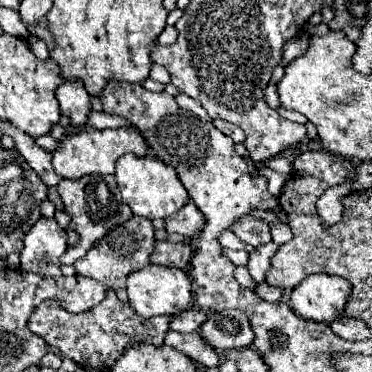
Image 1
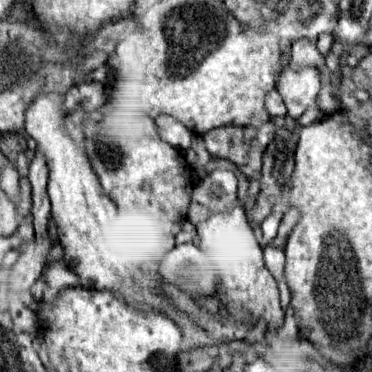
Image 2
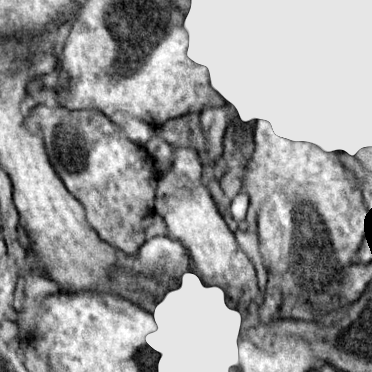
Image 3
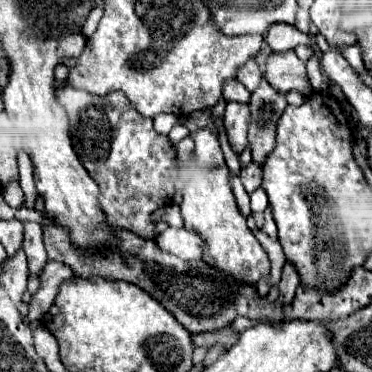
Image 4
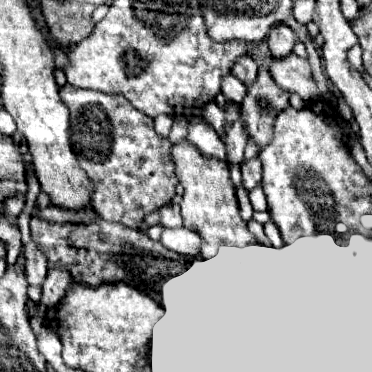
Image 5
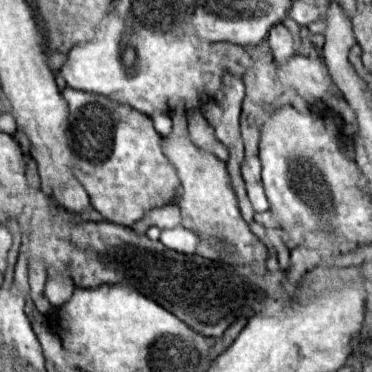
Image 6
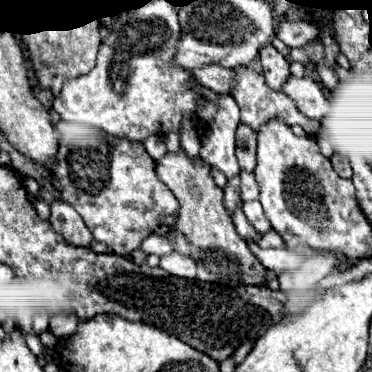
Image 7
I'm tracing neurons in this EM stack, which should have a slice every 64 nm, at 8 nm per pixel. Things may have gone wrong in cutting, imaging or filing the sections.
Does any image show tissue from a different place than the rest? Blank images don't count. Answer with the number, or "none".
1

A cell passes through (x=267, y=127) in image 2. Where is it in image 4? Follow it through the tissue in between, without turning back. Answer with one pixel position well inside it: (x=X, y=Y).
(x=237, y=115)

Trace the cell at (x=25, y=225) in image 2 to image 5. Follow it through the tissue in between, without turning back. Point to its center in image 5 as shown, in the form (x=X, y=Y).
(x=2, y=227)

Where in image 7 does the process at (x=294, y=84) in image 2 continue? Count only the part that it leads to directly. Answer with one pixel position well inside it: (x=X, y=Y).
(x=309, y=94)

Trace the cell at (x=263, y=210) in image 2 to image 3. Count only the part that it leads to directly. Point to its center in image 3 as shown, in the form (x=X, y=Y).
(x=232, y=185)

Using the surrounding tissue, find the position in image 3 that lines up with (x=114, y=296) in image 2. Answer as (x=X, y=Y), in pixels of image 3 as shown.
(x=92, y=297)

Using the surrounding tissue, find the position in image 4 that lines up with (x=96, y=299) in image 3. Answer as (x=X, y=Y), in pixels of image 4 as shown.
(x=109, y=285)

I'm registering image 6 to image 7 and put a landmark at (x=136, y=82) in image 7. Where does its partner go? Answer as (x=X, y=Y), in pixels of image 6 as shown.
(x=144, y=54)

